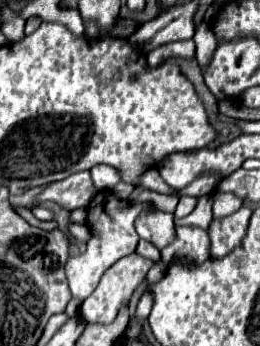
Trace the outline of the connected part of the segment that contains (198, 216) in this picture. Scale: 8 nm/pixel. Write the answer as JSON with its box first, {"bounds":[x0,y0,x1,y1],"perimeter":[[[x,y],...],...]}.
{"bounds":[174,195,212,229],"perimeter":[[[200,195],[196,201],[198,203],[196,203],[192,215],[182,218],[181,221],[174,220],[176,227],[194,226],[208,229],[208,225],[212,223],[212,195]]]}

